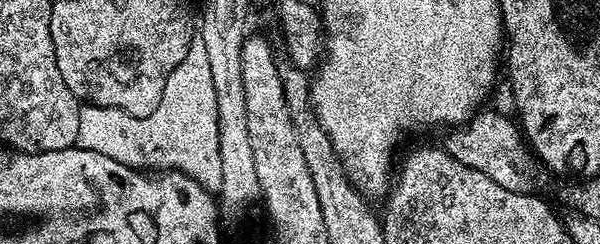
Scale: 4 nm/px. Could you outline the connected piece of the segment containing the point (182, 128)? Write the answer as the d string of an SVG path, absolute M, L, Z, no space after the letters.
M196 35L192 39L192 43L188 47L188 55L184 55L180 67L176 67L176 71L172 71L172 75L168 75L168 83L164 83L164 95L160 99L156 111L152 111L152 115L133 117L119 109L109 109L108 107L100 107L89 103L83 104L80 108L80 131L78 132L77 148L100 151L100 155L108 155L108 159L116 159L116 163L124 163L128 167L139 171L177 171L186 173L193 181L201 183L203 189L217 190L220 183L220 131L218 130L218 112L216 111L216 91L212 88L212 71L208 68L208 55L204 51L201 36Z

